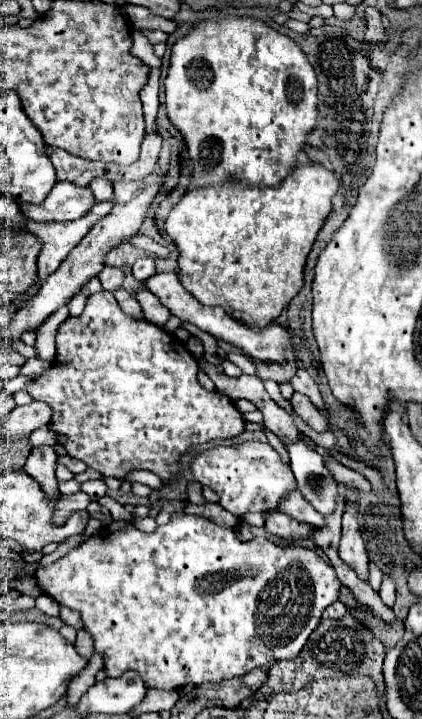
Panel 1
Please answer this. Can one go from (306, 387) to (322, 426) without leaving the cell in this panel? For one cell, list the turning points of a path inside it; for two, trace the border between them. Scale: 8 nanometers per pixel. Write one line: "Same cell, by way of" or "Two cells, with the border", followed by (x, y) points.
Two cells, with the border (295, 391), (308, 396), (327, 415)

